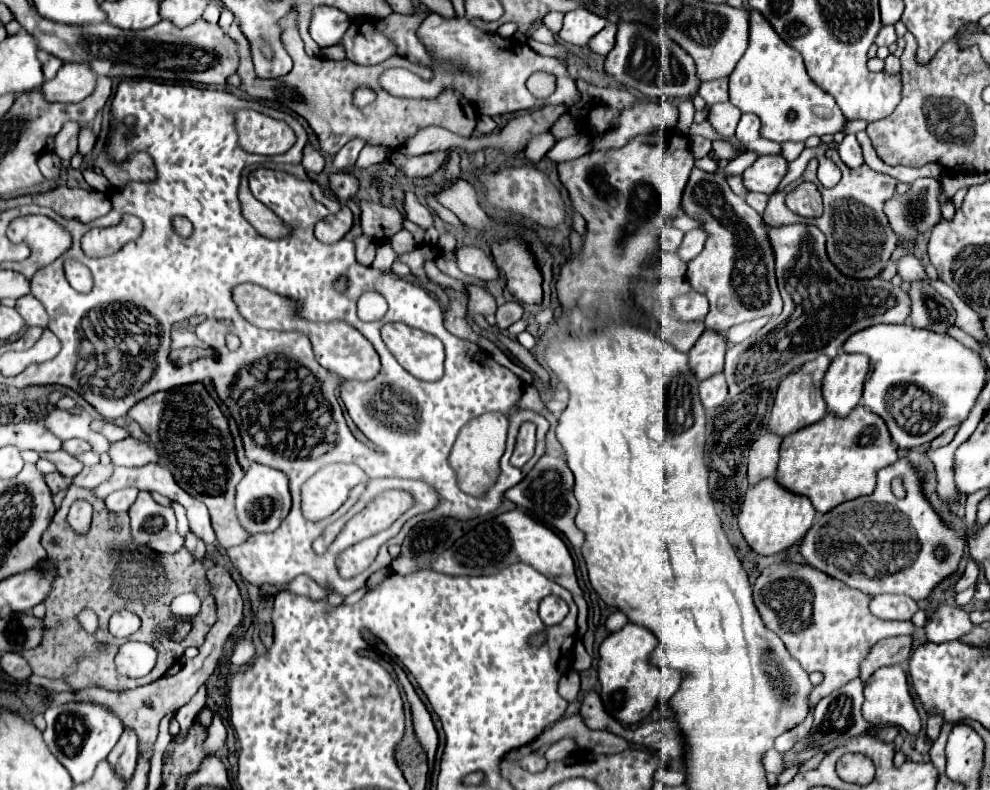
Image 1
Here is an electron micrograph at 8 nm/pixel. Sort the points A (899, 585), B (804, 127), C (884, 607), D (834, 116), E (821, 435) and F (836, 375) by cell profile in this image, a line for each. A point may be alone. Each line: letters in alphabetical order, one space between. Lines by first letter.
A
B D
C
E
F

